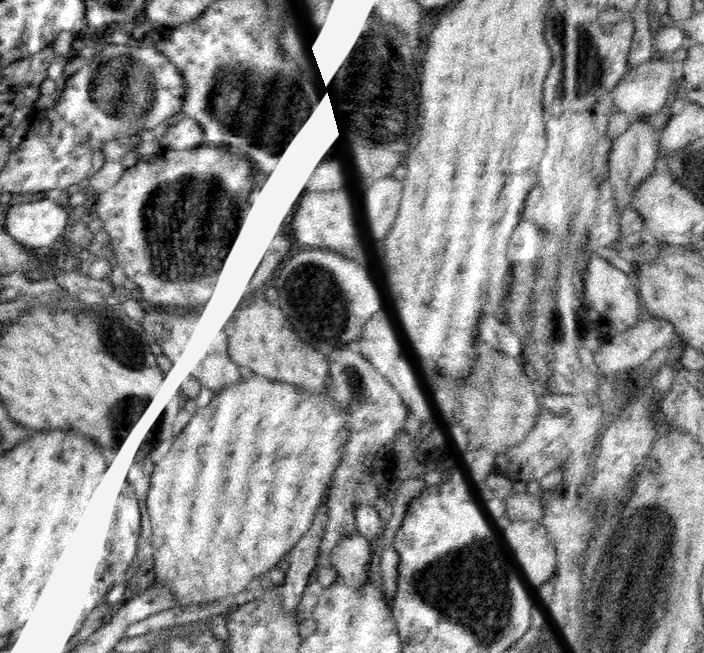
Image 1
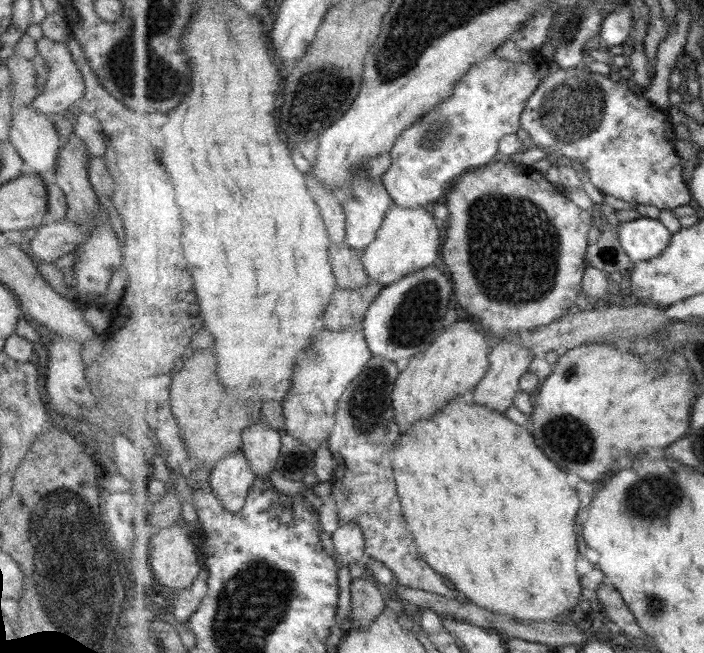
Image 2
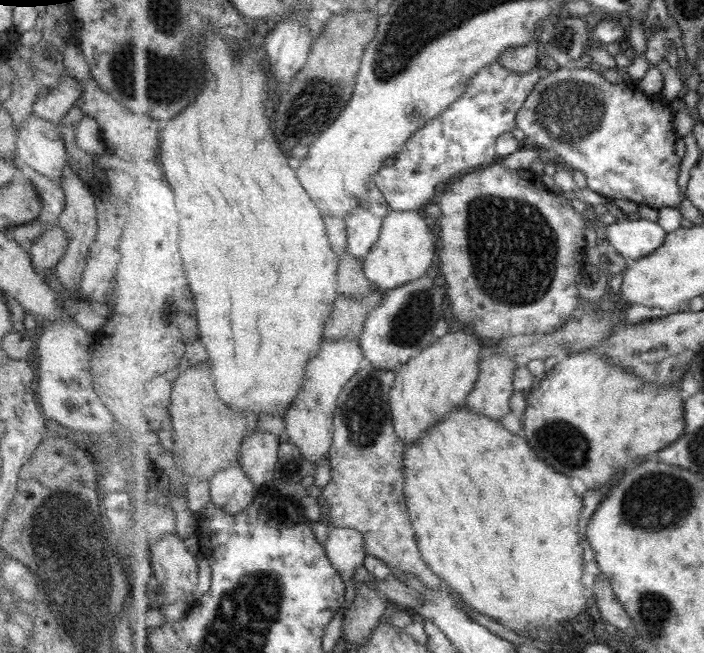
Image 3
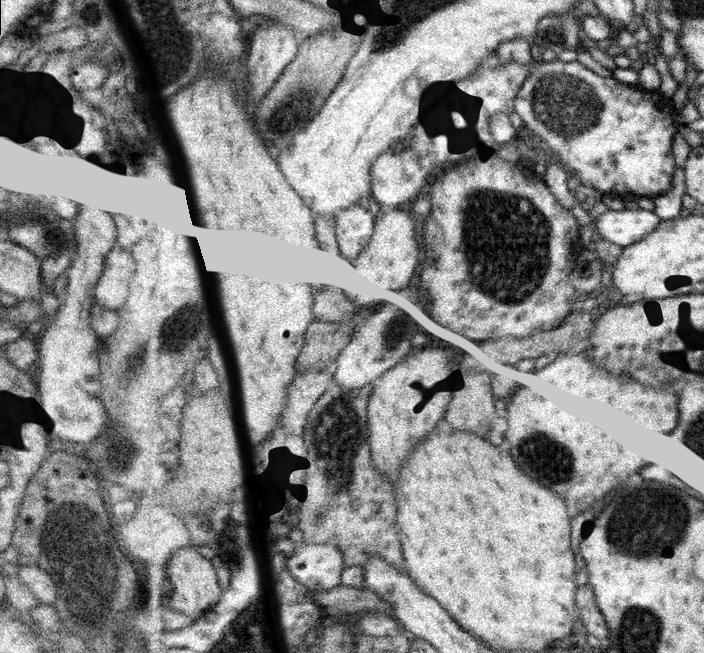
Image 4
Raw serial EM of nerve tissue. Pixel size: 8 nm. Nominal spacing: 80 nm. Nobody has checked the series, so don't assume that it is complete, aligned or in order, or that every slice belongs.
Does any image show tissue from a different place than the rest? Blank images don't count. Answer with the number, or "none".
none

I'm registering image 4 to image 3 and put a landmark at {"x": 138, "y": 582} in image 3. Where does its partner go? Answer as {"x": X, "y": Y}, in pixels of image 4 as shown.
{"x": 152, "y": 585}

